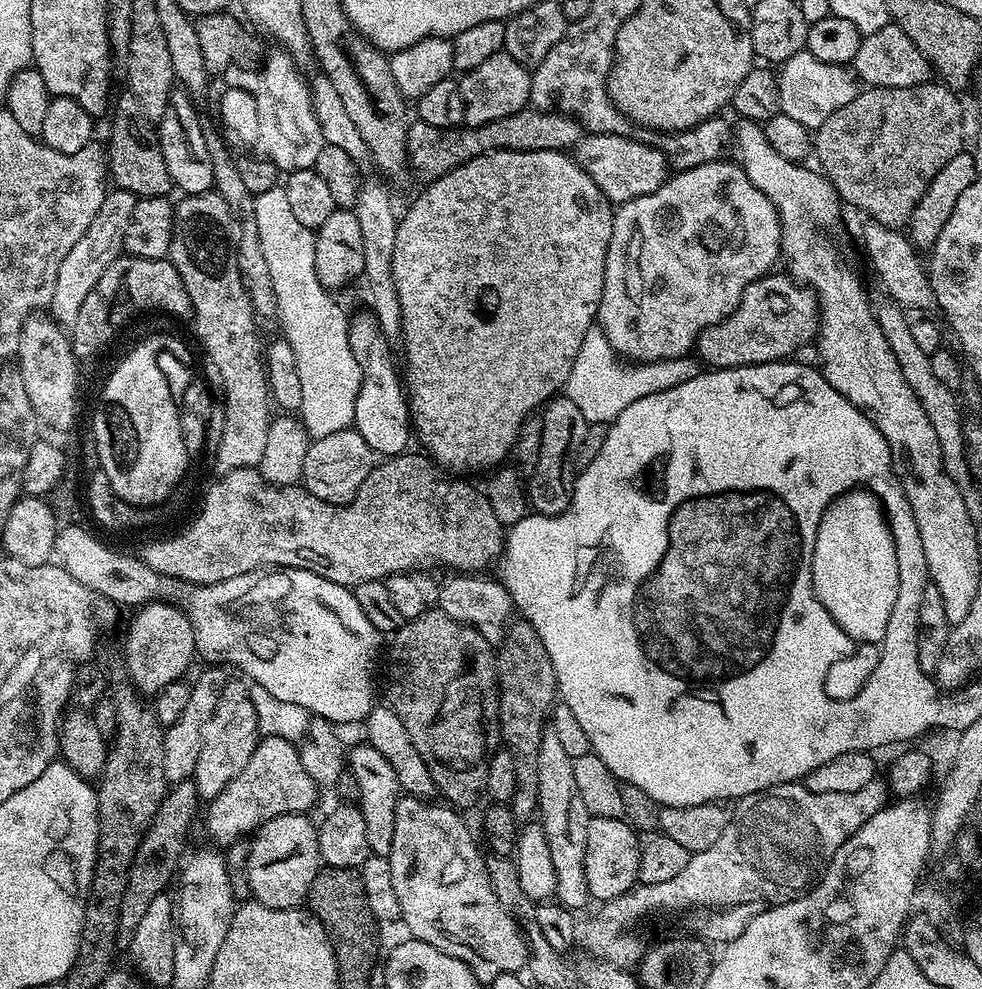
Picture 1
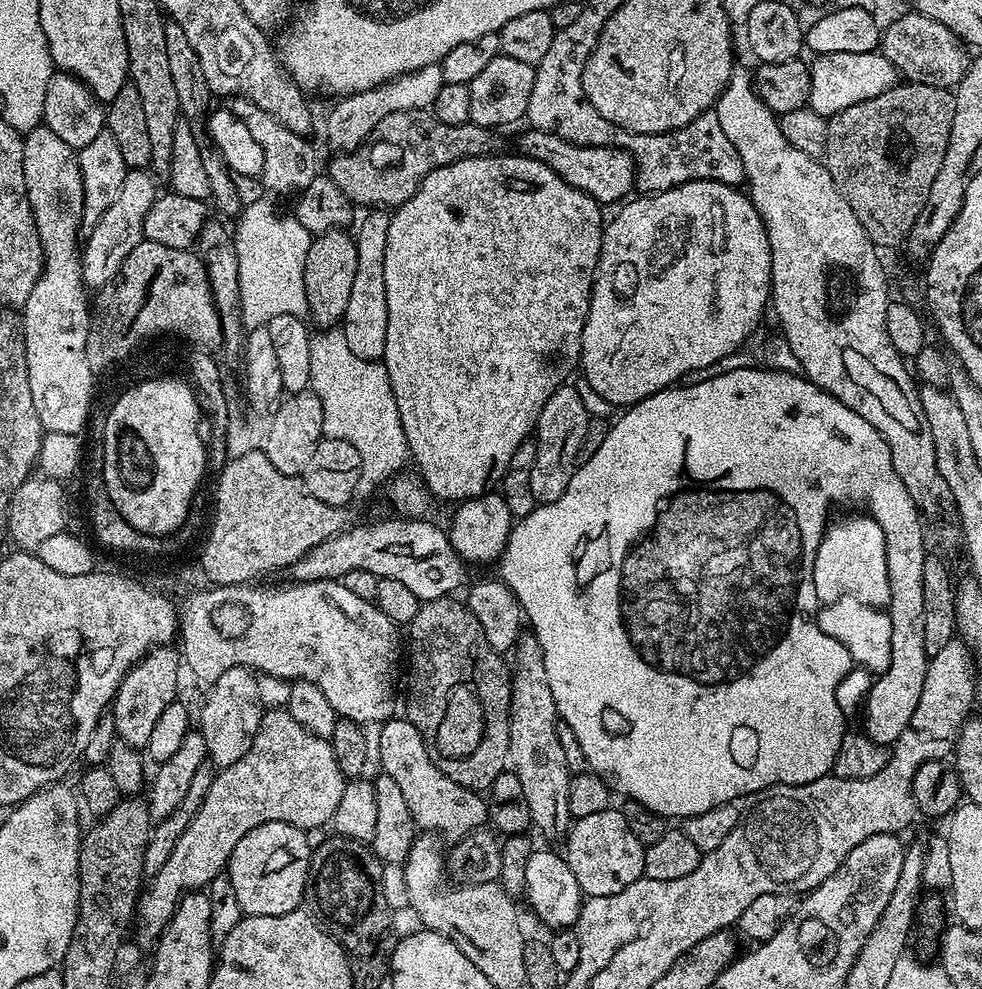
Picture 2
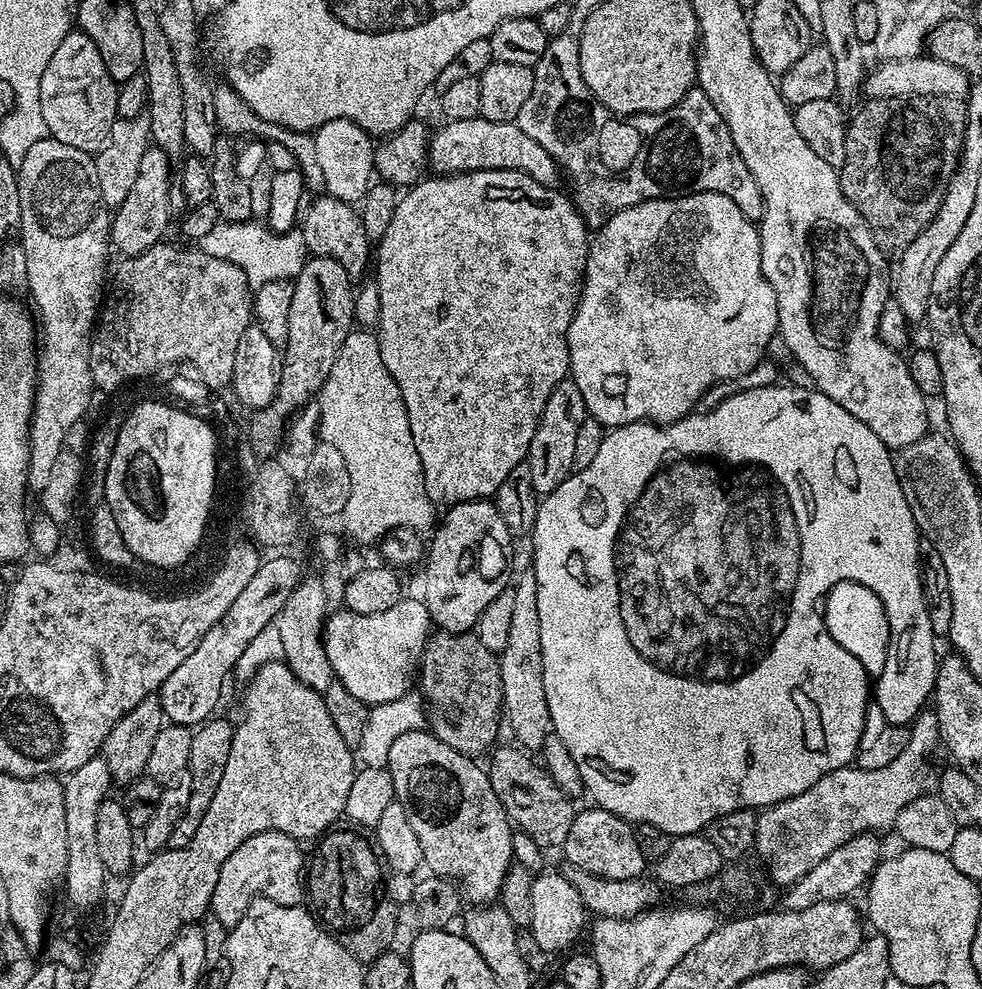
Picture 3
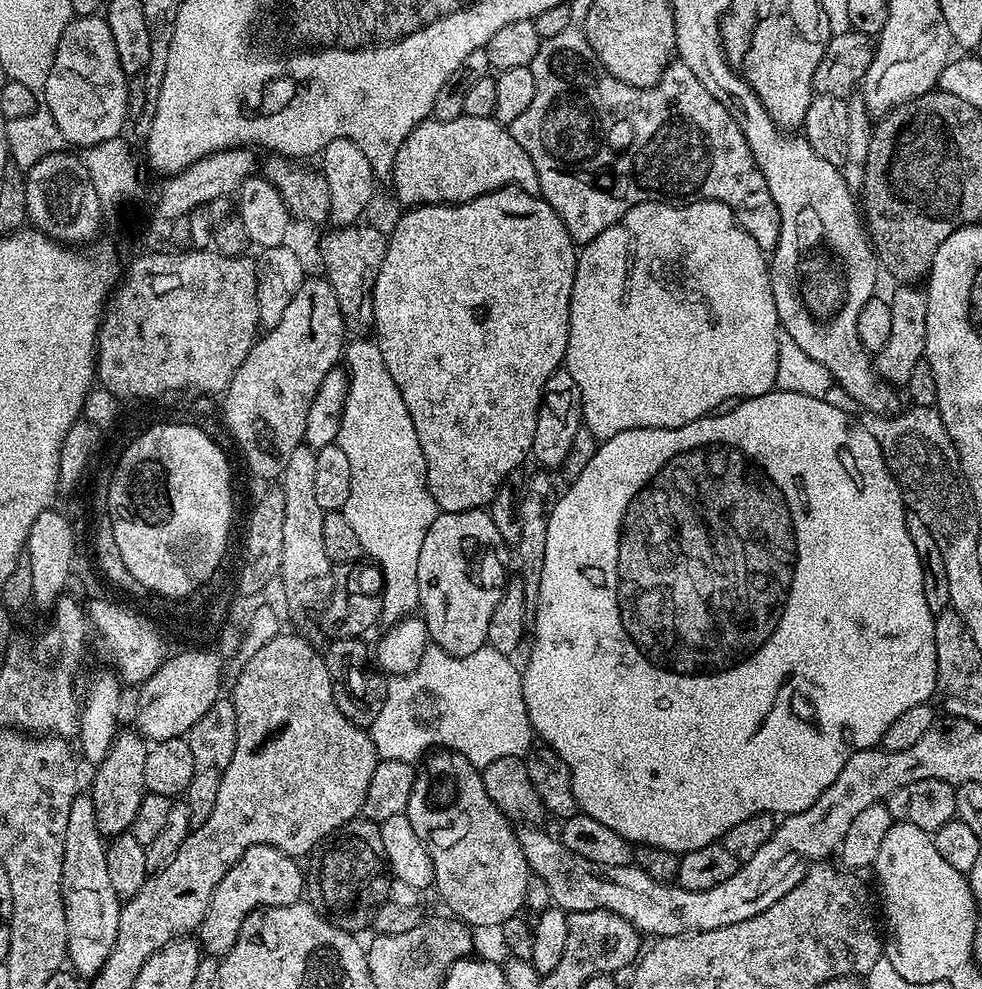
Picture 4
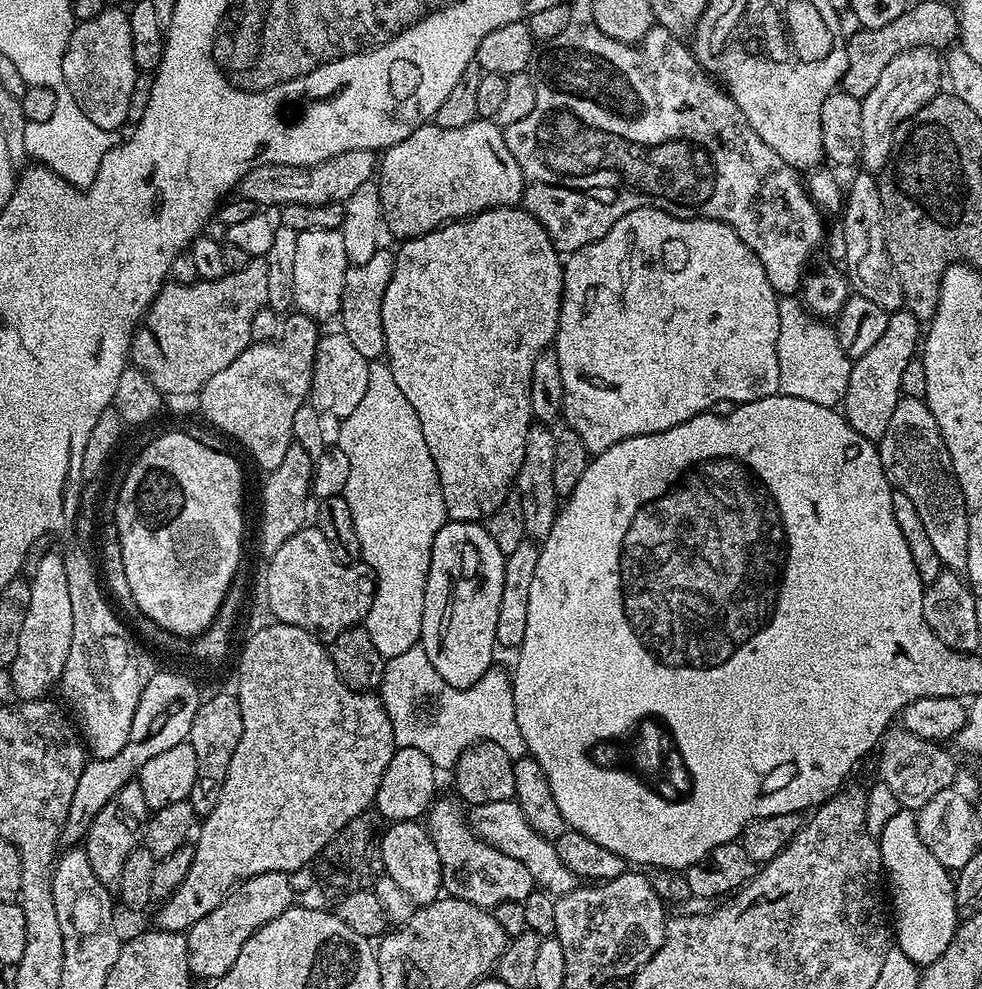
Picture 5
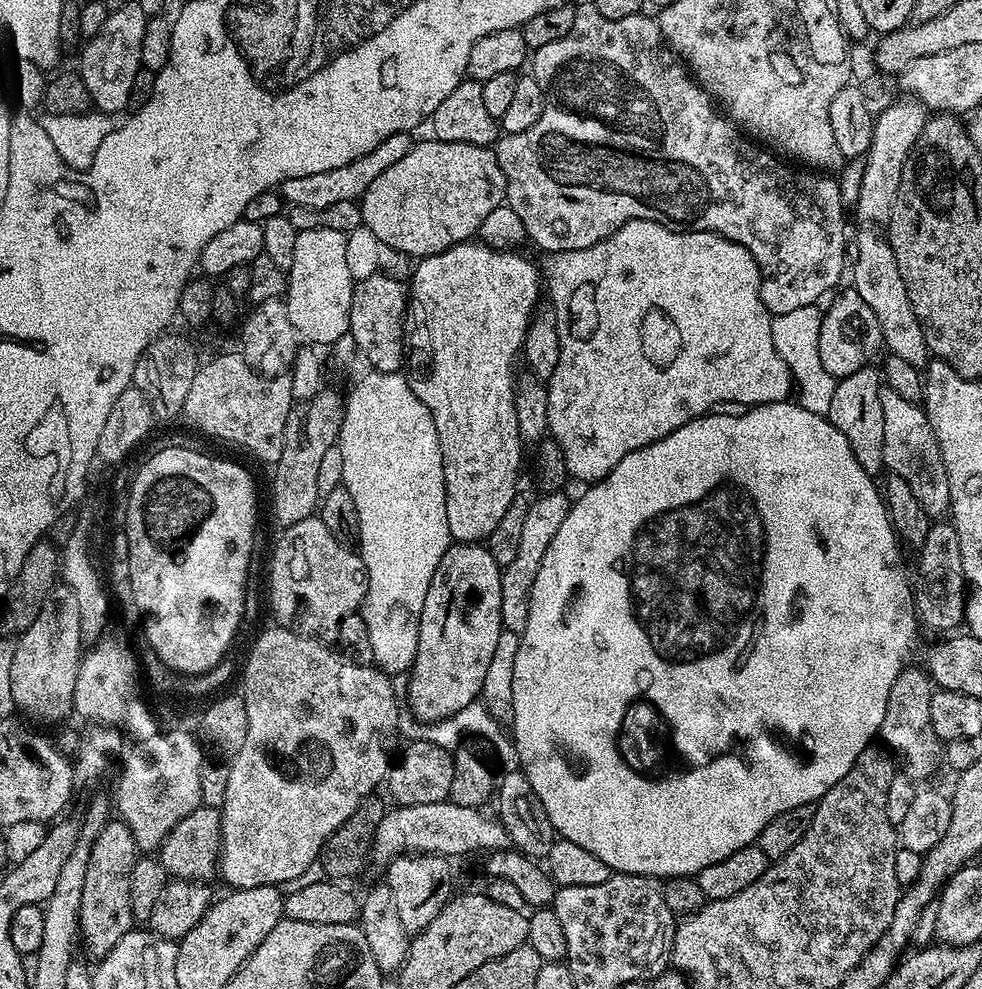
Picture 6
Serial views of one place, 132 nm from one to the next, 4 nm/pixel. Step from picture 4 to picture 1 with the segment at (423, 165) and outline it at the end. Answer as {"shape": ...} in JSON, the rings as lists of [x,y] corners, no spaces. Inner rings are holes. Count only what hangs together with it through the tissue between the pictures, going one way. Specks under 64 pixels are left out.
{"shape":[[[590,132],[581,135],[574,149],[574,158],[578,166],[582,166],[582,170],[594,178],[598,190],[602,190],[602,194],[606,194],[614,206],[654,194],[654,190],[658,190],[658,186],[662,186],[670,175],[668,157],[664,153],[647,142],[634,142],[618,134]]]}

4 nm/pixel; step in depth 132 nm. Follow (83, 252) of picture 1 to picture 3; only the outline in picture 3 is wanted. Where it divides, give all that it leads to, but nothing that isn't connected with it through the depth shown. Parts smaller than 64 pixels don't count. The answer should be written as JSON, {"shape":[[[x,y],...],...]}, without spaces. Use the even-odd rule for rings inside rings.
{"shape":[[[149,146],[146,154],[142,154],[142,162],[138,165],[138,178],[134,178],[134,186],[130,186],[130,194],[126,194],[126,202],[115,209],[110,220],[110,244],[124,258],[142,254],[148,248],[161,243],[165,239],[164,231],[170,224],[167,212],[167,190],[170,179],[168,172],[170,158],[157,146]]]}

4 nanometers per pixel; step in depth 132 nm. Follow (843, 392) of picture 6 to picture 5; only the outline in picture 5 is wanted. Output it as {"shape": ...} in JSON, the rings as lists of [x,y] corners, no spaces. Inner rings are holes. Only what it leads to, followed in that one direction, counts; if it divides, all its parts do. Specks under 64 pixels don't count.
{"shape":[[[907,310],[893,312],[889,315],[882,338],[878,338],[878,342],[874,342],[874,346],[870,346],[862,358],[851,361],[852,369],[842,403],[842,415],[850,427],[862,434],[862,438],[879,442],[886,434],[886,426],[890,426],[890,417],[894,415],[894,406],[898,406],[902,395],[900,387],[906,362],[917,359],[921,336],[922,321],[916,315]]]}

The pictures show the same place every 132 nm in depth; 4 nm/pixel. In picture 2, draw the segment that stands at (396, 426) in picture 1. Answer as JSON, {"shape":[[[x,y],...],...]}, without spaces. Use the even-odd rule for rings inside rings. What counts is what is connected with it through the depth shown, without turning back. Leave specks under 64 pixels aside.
{"shape":[[[372,210],[354,232],[358,250],[358,270],[350,289],[350,299],[342,321],[342,331],[350,350],[358,358],[380,360],[386,350],[386,234],[390,234],[390,216],[384,210]]]}

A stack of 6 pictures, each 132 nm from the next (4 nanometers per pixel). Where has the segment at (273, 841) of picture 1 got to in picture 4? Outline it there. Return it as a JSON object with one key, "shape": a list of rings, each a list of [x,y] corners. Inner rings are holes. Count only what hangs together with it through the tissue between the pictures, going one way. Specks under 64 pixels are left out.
{"shape":[[[255,844],[247,848],[242,854],[242,858],[238,858],[238,862],[234,862],[234,866],[230,870],[226,870],[226,878],[222,878],[222,882],[218,882],[218,886],[210,898],[210,906],[206,906],[206,914],[198,929],[198,943],[201,949],[209,956],[222,958],[240,939],[242,922],[254,909],[290,906],[297,903],[303,897],[300,895],[304,892],[304,872],[296,864],[299,864],[297,857],[287,856],[274,846]]]}

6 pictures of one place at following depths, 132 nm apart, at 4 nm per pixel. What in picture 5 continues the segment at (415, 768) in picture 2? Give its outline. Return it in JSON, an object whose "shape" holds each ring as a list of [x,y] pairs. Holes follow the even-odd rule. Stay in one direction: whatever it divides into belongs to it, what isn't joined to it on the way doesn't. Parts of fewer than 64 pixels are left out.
{"shape":[[[440,798],[433,803],[426,813],[426,827],[434,842],[434,850],[438,850],[438,858],[442,862],[443,891],[462,902],[470,902],[474,906],[489,910],[496,908],[502,902],[514,902],[515,900],[522,902],[525,900],[534,890],[530,870],[526,870],[526,866],[522,866],[522,862],[510,858],[510,854],[502,854],[502,850],[498,850],[486,841],[479,839],[465,809],[463,812],[460,808],[464,809],[459,799],[443,800]]]}

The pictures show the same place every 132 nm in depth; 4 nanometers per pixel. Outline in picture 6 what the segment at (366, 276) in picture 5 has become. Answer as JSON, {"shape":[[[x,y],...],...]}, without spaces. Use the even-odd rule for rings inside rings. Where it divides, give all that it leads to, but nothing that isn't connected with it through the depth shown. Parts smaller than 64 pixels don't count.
{"shape":[[[375,274],[359,281],[353,287],[350,302],[350,326],[348,331],[356,343],[357,353],[368,359],[367,367],[378,372],[400,372],[402,368],[402,313],[408,306],[408,288],[392,276]]]}

